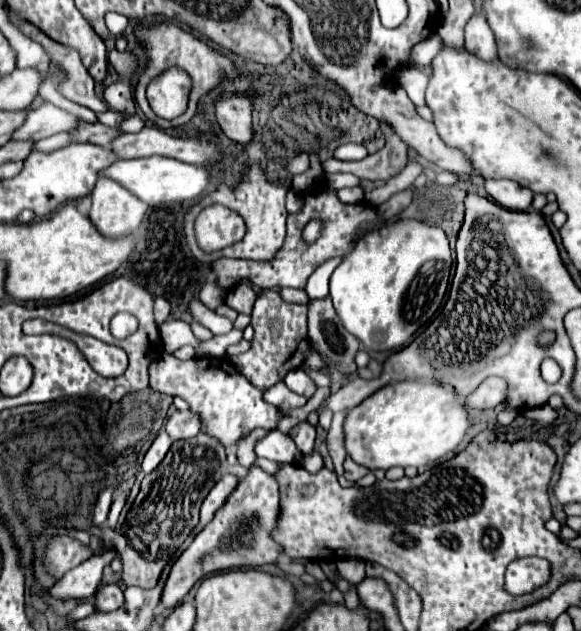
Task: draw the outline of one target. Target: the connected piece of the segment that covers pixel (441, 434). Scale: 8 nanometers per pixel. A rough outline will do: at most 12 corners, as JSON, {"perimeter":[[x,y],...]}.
{"perimeter":[[441,383],[385,385],[345,417],[367,469],[423,467],[469,429]]}

